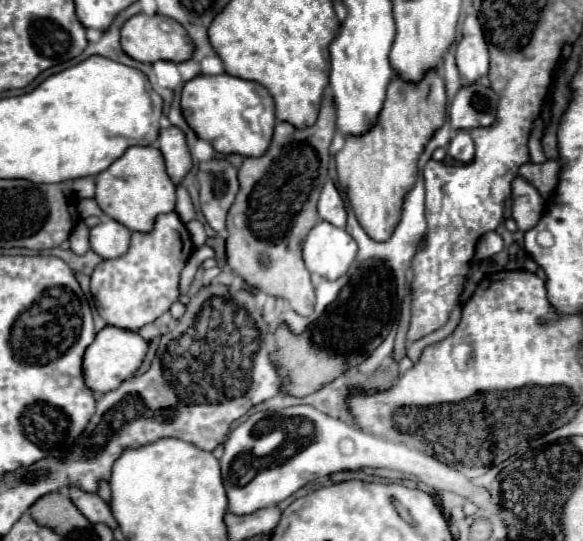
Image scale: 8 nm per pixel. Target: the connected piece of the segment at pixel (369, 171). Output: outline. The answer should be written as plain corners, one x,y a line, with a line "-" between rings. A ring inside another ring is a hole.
436,70
428,72
418,84
408,84
398,76
394,76
388,86
386,102
378,116
376,126
362,136
346,138
344,148
336,154
340,188
346,192
358,224
376,242
386,242
386,238
390,238
390,234
394,232
394,226
398,226
398,218
402,214
402,202
406,194
414,188
414,182
418,180
418,158
426,142
444,124
444,118
446,118
446,90
444,90
444,80

